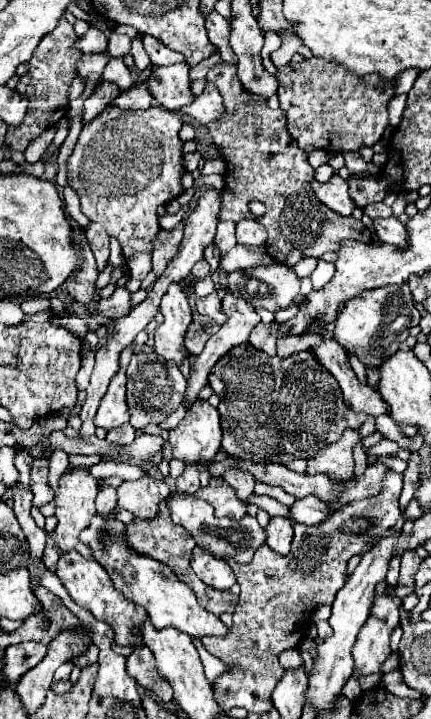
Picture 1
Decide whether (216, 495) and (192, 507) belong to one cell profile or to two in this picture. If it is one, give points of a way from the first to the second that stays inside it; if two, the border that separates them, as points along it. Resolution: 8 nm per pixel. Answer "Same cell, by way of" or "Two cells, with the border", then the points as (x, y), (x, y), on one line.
Two cells, with the border (194, 495), (196, 498), (211, 504), (217, 517), (239, 520), (247, 514)

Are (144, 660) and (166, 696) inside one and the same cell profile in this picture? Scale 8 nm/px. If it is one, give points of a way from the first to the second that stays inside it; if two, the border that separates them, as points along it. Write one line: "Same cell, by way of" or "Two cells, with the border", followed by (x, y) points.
Same cell, by way of (152, 674)

